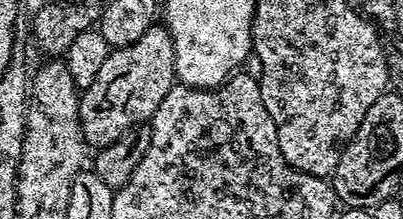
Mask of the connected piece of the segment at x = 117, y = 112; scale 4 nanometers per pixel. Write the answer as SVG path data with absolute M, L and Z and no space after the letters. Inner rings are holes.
M163 26L146 30L134 46L111 49L94 82L80 92L81 135L89 145L96 144L97 149L102 149L133 128L147 125L175 80L174 42Z

